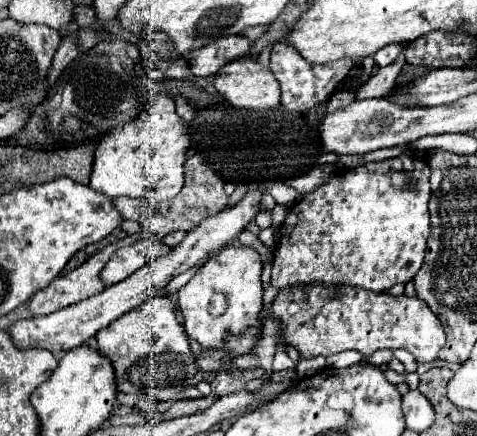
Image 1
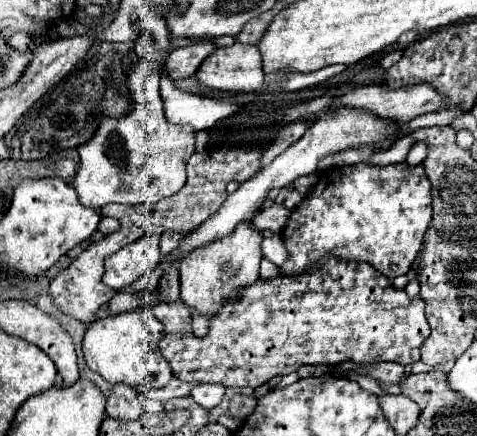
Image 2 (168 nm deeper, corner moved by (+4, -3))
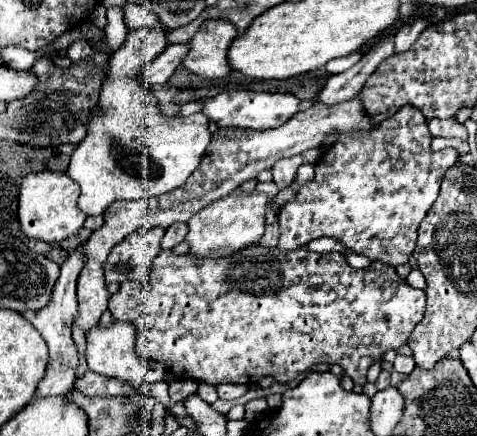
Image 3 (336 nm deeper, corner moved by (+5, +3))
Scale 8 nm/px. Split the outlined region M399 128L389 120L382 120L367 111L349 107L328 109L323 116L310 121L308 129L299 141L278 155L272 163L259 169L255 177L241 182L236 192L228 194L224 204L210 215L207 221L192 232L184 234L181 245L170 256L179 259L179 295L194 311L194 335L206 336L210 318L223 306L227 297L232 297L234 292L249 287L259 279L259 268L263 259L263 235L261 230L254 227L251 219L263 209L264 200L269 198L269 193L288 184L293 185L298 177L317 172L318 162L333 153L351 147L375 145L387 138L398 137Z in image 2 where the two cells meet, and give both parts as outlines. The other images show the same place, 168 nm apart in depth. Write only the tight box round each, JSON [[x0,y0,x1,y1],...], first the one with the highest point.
[[170,107,399,261],[178,220,263,335]]

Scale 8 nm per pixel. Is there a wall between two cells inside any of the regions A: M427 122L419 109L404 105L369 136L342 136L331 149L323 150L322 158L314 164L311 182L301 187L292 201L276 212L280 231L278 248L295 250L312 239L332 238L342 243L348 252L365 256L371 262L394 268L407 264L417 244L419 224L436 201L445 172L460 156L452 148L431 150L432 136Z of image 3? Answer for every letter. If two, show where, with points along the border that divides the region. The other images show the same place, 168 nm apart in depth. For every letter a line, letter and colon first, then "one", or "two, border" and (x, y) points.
A: one

